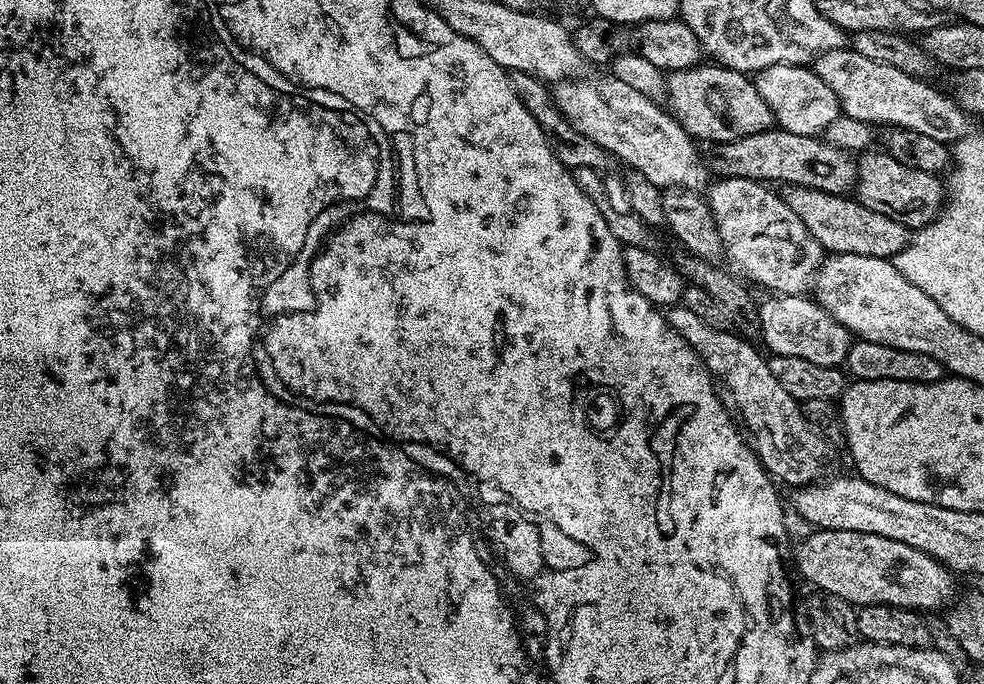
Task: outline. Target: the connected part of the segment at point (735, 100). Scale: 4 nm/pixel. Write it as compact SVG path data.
M701 62L694 68L667 73L667 100L667 111L688 131L689 136L697 141L713 140L716 146L774 127L770 106L762 102L762 94L758 94L755 83L745 73L715 62Z

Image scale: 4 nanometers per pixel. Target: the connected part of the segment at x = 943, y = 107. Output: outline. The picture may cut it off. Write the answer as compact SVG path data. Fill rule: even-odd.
M850 46L830 50L822 54L814 62L814 71L840 100L841 113L850 118L858 118L873 126L891 126L914 130L918 134L926 134L935 140L955 142L966 131L966 114L951 95L935 92L928 85L927 79L910 74L902 74L902 70L894 70L894 66L886 66L883 62L874 62L858 54Z

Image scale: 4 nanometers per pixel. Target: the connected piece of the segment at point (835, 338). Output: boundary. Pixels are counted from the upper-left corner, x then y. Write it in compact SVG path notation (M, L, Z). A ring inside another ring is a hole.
M772 294L769 300L759 305L761 316L762 344L771 355L806 358L818 366L835 368L843 365L848 358L854 337L834 317L817 304L815 299L803 296L782 296Z

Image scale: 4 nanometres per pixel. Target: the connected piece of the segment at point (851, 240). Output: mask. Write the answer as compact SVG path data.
M828 194L826 198L826 230L822 230L817 242L824 247L825 253L866 254L866 258L882 258L892 260L908 245L910 229L902 222L894 222L894 218L886 218L886 214L878 214L878 210L870 210L862 206L860 201L848 196Z

